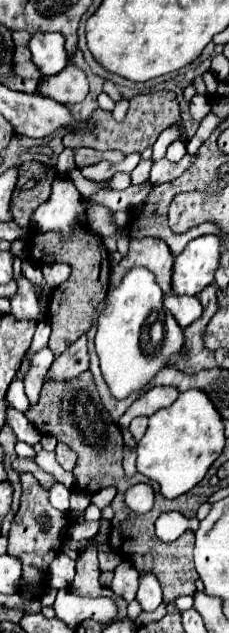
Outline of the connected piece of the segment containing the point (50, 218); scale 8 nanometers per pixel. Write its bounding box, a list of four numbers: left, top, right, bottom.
[30,173,84,235]

